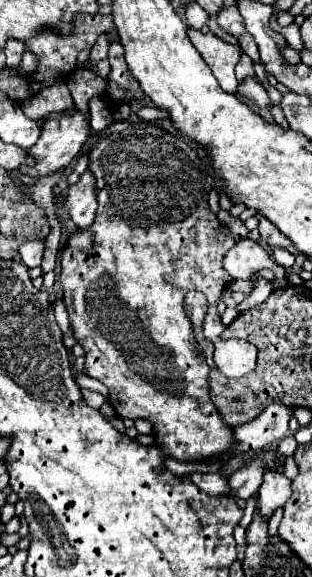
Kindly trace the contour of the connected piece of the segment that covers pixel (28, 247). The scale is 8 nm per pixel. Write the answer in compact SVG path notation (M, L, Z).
M27 241L27 243L21 245L21 249L19 249L21 261L23 261L27 267L39 267L39 265L41 265L43 249L45 249L45 243L43 243L43 241Z

